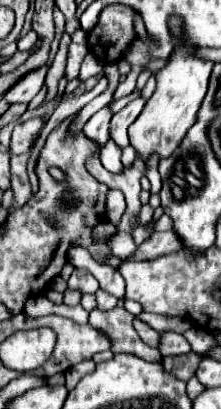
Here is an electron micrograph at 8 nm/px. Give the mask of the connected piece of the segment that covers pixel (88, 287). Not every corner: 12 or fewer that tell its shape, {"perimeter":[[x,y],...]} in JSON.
{"perimeter":[[75,268],[69,290],[95,294],[99,282],[89,270]]}

